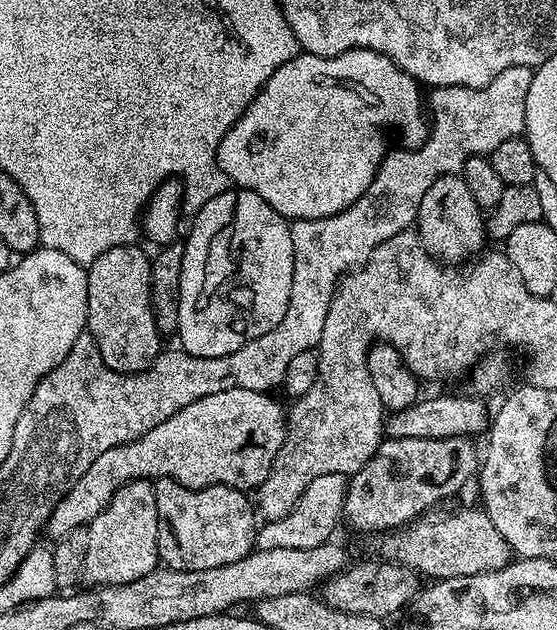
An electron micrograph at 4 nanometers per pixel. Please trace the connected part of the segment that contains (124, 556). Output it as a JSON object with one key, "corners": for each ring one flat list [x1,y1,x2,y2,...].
{"corners":[[134,480,121,486,113,498,93,518,87,528,89,534,89,550,85,553,85,566,82,579,91,586,109,584,128,584,137,582,137,578,145,578,154,568,160,567,159,539,157,538,157,494,155,485,149,480]]}

